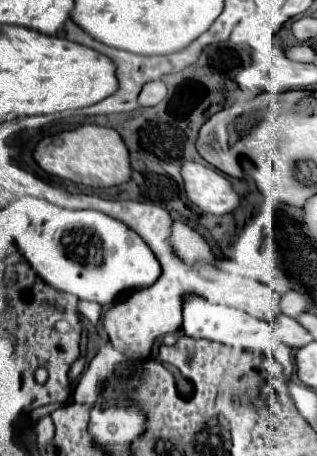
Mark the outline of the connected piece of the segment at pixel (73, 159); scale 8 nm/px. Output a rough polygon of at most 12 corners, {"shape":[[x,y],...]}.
{"shape":[[100,125],[44,137],[50,175],[96,189],[132,175],[120,133]]}

